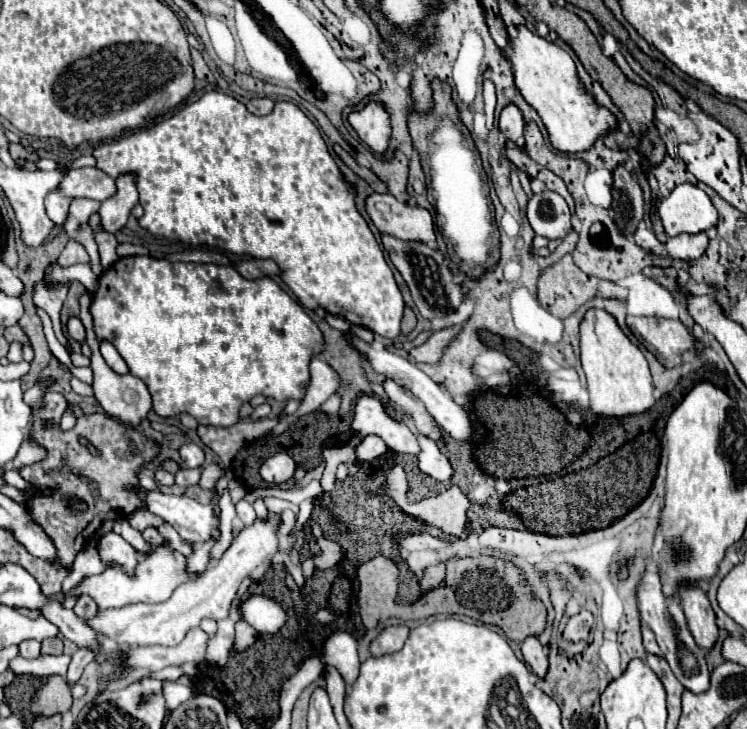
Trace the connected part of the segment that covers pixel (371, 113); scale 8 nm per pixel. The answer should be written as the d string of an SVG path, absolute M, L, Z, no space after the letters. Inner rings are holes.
M370 102L364 110L352 112L348 120L356 130L356 134L360 136L360 140L370 146L370 150L374 150L376 154L386 152L392 128L390 128L390 118L384 106Z

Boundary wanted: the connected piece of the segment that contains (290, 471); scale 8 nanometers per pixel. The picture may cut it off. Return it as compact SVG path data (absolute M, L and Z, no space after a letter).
M278 452L262 464L260 476L264 478L264 482L280 484L280 482L288 482L294 476L294 470L296 470L294 460L286 452Z

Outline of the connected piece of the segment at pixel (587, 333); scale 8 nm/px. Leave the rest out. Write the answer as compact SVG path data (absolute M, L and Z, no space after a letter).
M588 310L580 326L580 358L588 378L590 408L602 418L624 418L652 410L652 376L644 354L618 328L616 320L604 310Z

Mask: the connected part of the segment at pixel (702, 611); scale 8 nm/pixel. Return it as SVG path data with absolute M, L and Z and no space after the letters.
M680 588L680 604L696 644L710 650L718 640L718 626L706 592L702 588Z

